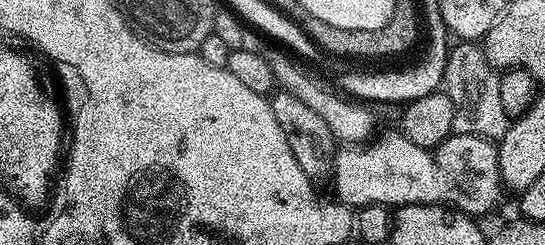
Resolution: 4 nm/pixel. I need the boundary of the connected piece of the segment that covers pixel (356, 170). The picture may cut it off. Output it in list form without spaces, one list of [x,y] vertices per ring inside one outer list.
[[[400,132],[385,134],[379,138],[362,148],[345,148],[345,151],[342,149],[338,153],[331,179],[331,186],[337,189],[336,201],[350,208],[370,204],[390,208],[444,204],[470,216],[490,213],[496,207],[493,205],[497,202],[497,190],[499,191],[497,147],[490,139],[479,135],[452,133],[447,141],[436,147],[437,162],[433,162],[434,155],[430,151],[419,148],[419,144],[411,144],[411,140],[407,140]]]

